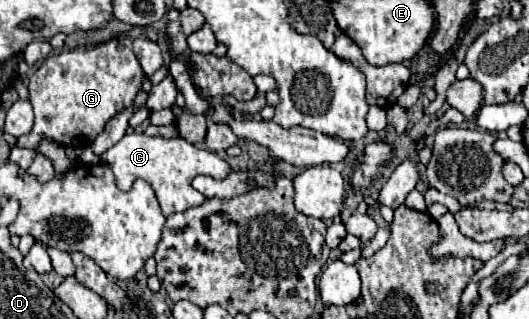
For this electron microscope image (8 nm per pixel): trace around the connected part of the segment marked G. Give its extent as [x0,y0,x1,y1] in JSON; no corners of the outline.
[17,37,145,149]

